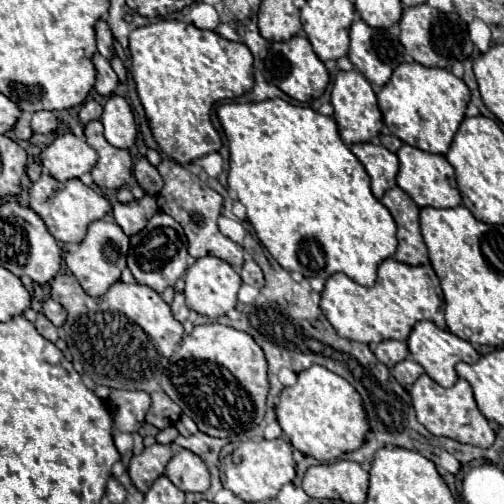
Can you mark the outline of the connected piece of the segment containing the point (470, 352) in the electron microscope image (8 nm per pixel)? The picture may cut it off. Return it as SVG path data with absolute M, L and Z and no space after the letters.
M418 321L414 325L414 329L412 329L410 337L408 337L408 349L410 349L412 359L424 367L424 371L428 373L428 377L432 381L436 381L438 385L446 387L446 389L454 387L456 381L458 381L458 375L456 375L456 369L454 369L456 363L460 363L460 361L464 361L464 363L476 363L476 359L480 359L478 353L474 351L474 347L468 341L456 337L450 331L438 329L430 321Z

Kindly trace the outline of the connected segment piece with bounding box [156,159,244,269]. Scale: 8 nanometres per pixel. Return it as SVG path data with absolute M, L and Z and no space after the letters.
M164 159L158 165L158 171L164 179L162 191L156 195L158 207L160 207L160 211L172 215L184 227L184 233L188 237L188 253L196 259L214 255L214 257L224 259L226 263L234 265L234 269L240 269L244 263L244 247L234 243L232 239L224 237L218 229L218 217L222 213L222 203L224 203L222 195L216 193L214 189L210 189L208 183L202 181L198 175L186 171L180 163L176 163L172 159Z

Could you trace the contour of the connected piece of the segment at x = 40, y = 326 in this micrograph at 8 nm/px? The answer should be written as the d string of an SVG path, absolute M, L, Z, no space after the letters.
M38 313L38 319L36 319L34 325L36 325L38 333L40 333L42 337L46 337L48 341L56 341L56 339L58 339L58 329L46 319L44 313Z

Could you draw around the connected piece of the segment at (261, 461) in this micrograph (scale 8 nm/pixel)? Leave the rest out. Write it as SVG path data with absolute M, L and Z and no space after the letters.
M260 439L234 443L232 453L224 459L224 487L234 491L246 503L272 499L278 491L296 479L296 463L292 459L292 445L286 439Z

